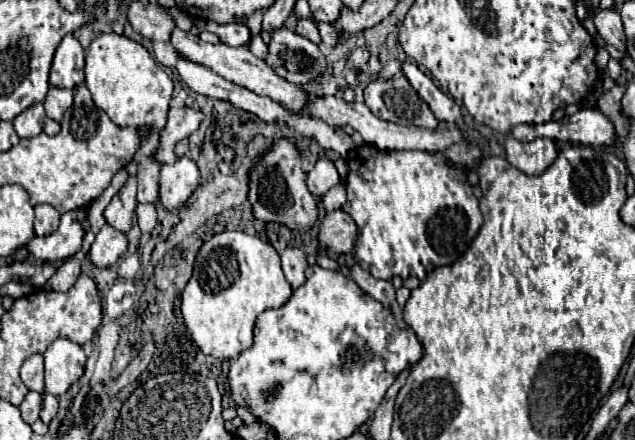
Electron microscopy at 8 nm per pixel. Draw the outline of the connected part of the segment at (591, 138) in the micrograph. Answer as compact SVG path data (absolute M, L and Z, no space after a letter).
M582 108L572 116L566 116L560 122L546 122L540 126L520 124L512 130L516 140L534 140L538 136L546 136L552 140L572 142L572 144L588 144L588 146L614 146L616 130L608 116L604 116L598 108Z

